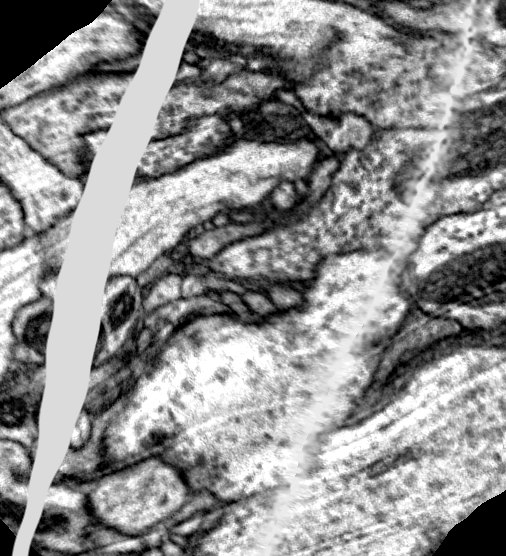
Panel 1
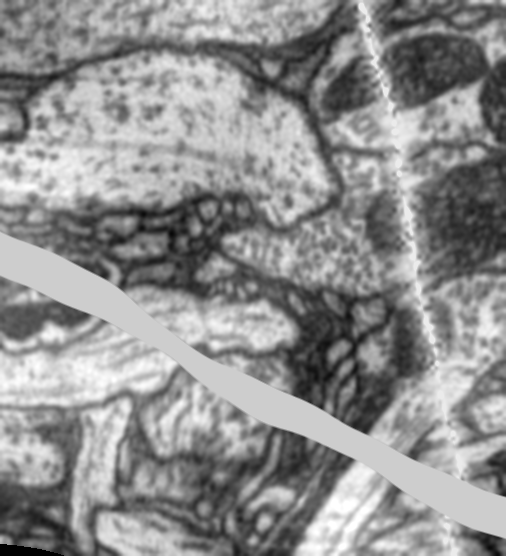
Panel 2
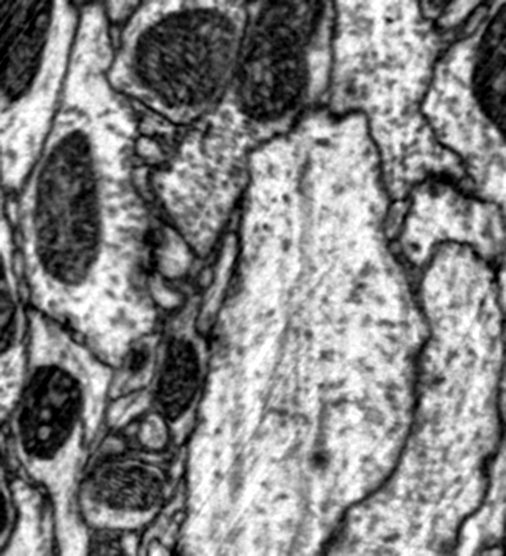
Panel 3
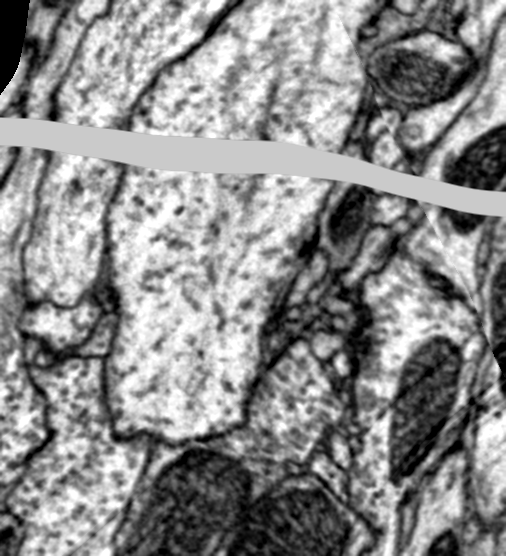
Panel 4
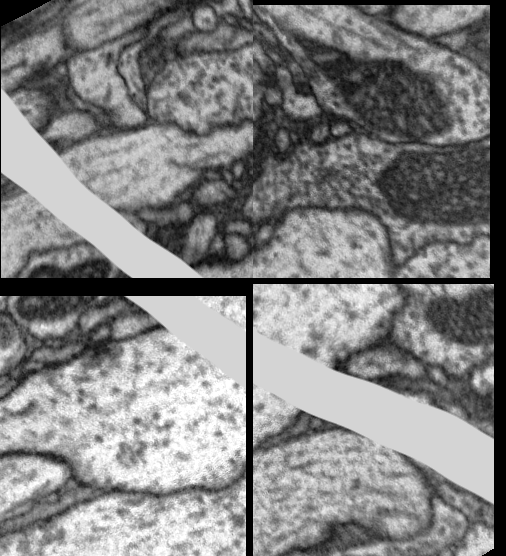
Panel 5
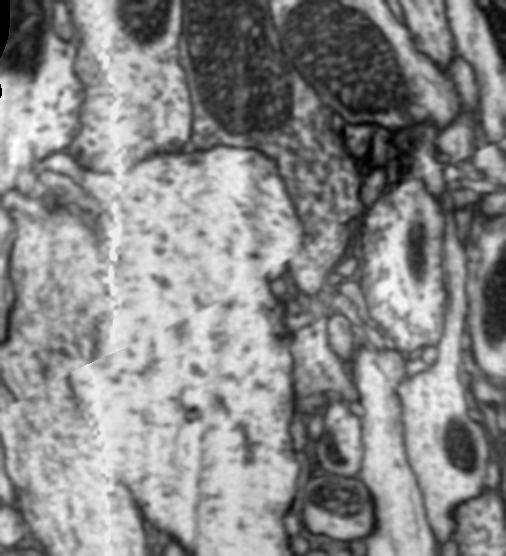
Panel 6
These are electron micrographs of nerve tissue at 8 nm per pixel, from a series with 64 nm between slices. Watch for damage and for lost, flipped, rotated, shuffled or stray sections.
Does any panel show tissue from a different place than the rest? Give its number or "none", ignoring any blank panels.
none

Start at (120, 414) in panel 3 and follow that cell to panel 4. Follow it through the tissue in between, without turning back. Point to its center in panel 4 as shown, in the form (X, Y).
(386, 209)

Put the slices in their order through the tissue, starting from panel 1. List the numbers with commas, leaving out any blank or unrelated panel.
1, 2, 5, 6, 4, 3

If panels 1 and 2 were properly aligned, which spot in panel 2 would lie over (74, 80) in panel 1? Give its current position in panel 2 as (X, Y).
(173, 513)

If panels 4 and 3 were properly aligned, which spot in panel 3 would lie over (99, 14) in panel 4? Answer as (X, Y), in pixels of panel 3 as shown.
(475, 516)

